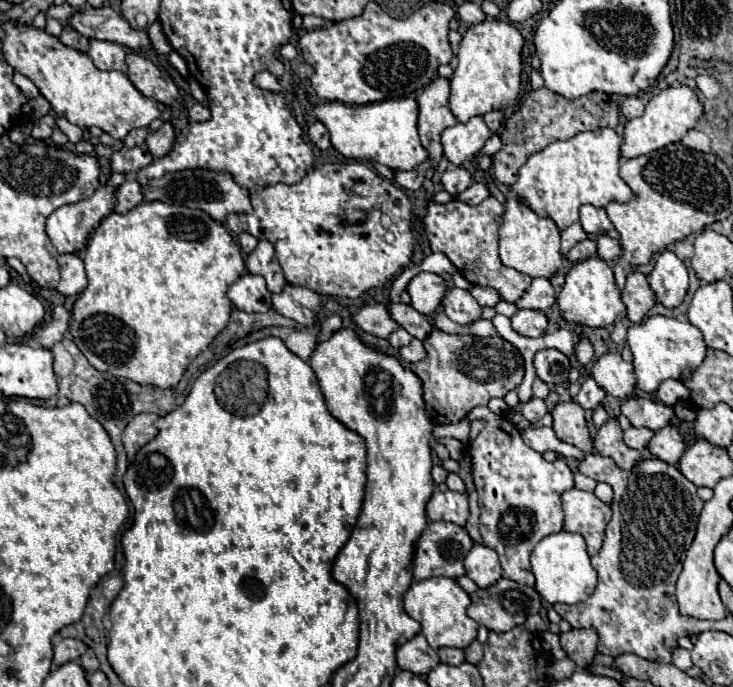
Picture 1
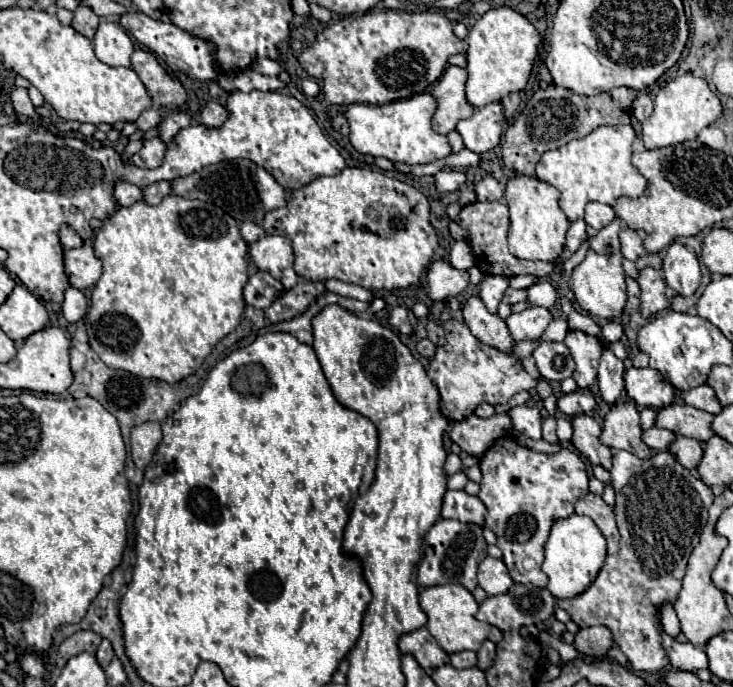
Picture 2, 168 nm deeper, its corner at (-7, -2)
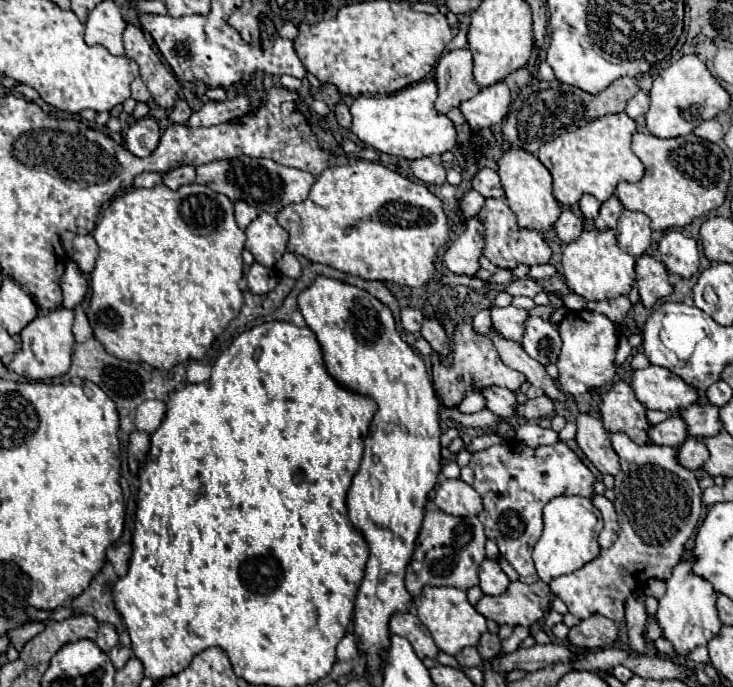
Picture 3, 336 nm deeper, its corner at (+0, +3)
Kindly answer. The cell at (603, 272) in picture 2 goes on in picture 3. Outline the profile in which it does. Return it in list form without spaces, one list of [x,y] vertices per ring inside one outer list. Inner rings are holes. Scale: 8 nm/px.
[[[589,229],[581,233],[577,241],[565,247],[561,265],[569,291],[581,295],[587,301],[603,301],[603,299],[627,295],[635,281],[635,259],[619,249],[613,229],[603,233]]]

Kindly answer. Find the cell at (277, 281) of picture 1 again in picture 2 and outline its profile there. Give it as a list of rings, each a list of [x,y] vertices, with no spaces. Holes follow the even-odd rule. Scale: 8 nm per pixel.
[[[264,236],[258,242],[248,244],[250,250],[250,258],[252,262],[272,274],[274,278],[278,278],[286,290],[294,288],[298,282],[298,276],[292,268],[294,264],[294,254],[292,254],[292,244],[286,236]]]

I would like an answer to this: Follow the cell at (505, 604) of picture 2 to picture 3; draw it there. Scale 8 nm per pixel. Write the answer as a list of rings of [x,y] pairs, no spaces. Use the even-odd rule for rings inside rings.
[[[541,579],[533,585],[513,581],[501,597],[483,595],[475,609],[499,625],[529,627],[551,609],[551,591]]]

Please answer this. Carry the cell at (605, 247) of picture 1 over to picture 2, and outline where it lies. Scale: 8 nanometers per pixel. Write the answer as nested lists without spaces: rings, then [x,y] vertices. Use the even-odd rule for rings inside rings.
[[[624,228],[620,232],[620,244],[622,244],[622,254],[624,258],[628,260],[636,260],[640,258],[640,254],[644,252],[644,238],[646,238],[646,232],[644,230],[630,230],[630,228]]]

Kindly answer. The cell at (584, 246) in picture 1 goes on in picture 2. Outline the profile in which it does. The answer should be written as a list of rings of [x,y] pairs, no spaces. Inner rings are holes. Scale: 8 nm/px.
[[[614,218],[594,238],[590,238],[590,248],[596,250],[596,252],[616,252],[616,250],[620,250],[618,232],[620,232],[620,218]]]

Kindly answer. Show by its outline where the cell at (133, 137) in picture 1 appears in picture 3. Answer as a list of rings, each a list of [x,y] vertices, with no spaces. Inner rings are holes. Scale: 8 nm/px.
[[[135,79],[133,83],[131,83],[131,97],[137,101],[137,103],[149,103],[149,99],[151,99],[151,93],[147,91],[147,87],[143,85],[143,81],[141,79]]]

